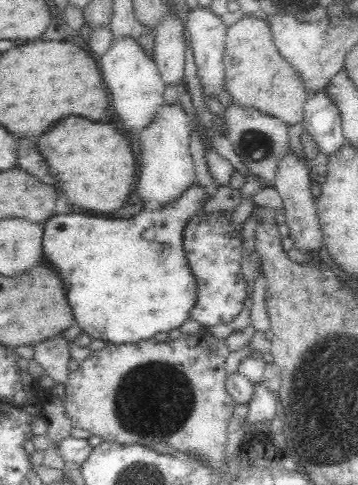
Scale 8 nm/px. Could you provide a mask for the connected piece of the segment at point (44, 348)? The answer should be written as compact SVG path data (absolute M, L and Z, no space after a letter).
M59 334L53 338L41 341L34 345L34 358L45 370L45 374L52 377L57 384L65 384L70 372L69 365L70 342Z

